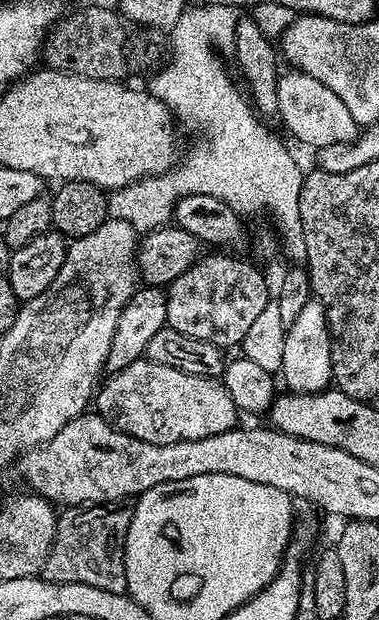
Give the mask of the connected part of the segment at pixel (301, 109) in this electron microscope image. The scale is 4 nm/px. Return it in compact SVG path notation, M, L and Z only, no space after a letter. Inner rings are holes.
M295 71L281 72L278 81L278 121L281 121L304 145L312 145L313 150L326 147L330 143L350 143L360 136L362 129L354 115L350 115L346 103L318 79Z

